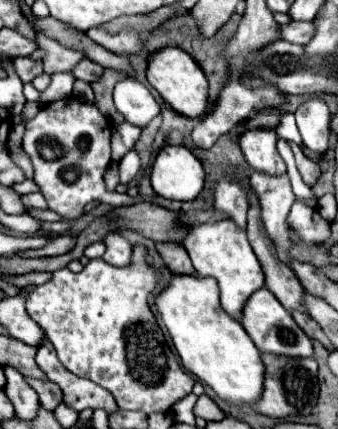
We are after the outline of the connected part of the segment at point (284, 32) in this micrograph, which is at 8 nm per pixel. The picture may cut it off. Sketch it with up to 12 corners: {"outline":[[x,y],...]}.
{"outline":[[311,22],[279,24],[281,40],[305,44]]}

